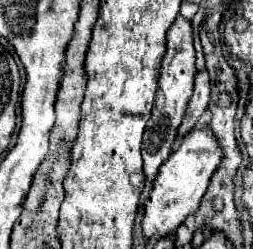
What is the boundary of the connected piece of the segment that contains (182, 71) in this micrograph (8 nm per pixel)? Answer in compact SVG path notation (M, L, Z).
M178 16L172 26L168 28L168 50L162 62L160 80L158 80L158 92L156 102L152 108L152 116L148 120L144 142L142 142L142 158L144 158L144 174L148 180L154 180L158 174L158 168L166 162L166 158L172 152L172 144L178 134L178 126L184 118L186 106L192 98L194 90L194 76L196 76L196 50L194 50L194 28L190 20Z

